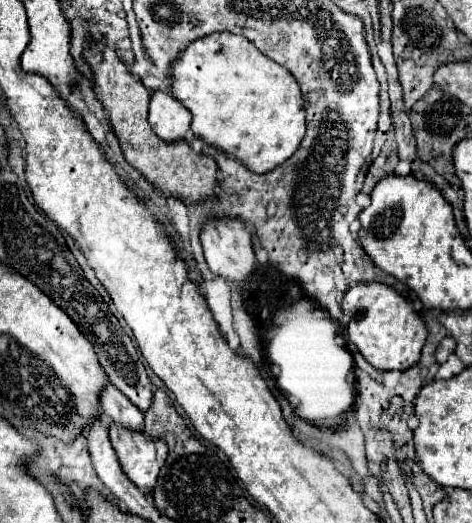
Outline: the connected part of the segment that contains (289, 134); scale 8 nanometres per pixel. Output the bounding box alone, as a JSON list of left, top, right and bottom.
[169,31,305,173]

